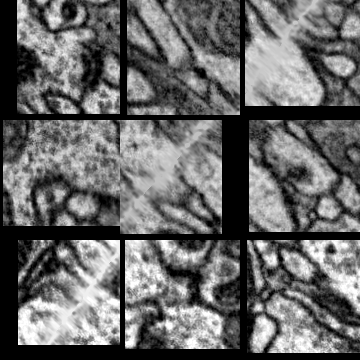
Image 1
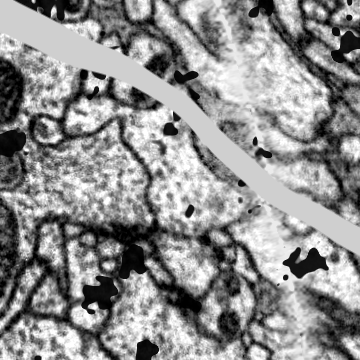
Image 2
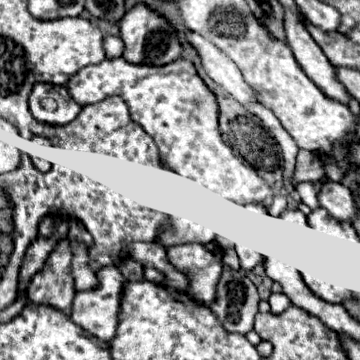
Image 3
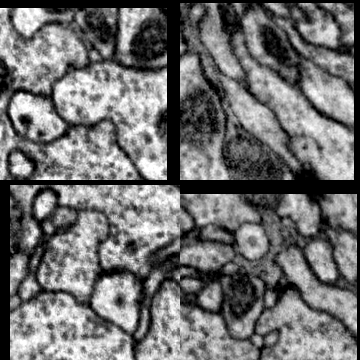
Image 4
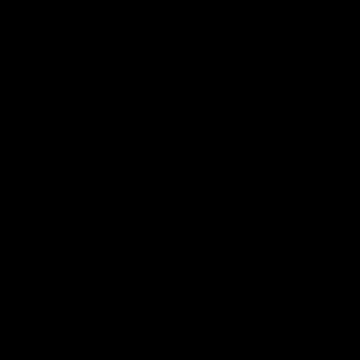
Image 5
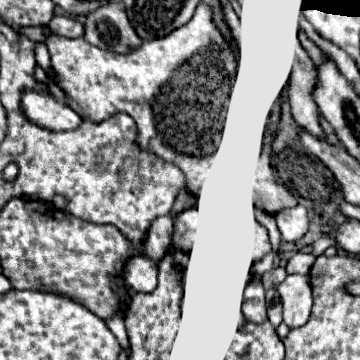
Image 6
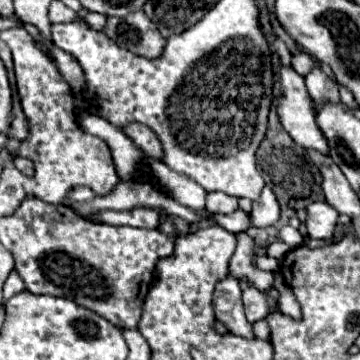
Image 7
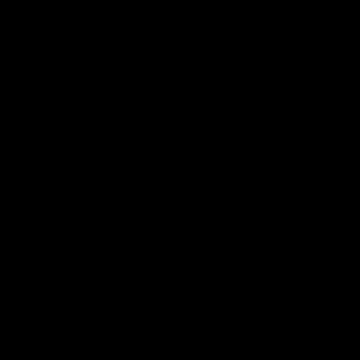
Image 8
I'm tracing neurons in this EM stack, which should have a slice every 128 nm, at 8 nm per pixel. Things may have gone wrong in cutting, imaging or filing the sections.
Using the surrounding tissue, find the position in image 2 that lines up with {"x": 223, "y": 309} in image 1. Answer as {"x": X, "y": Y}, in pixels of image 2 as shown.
{"x": 209, "y": 343}

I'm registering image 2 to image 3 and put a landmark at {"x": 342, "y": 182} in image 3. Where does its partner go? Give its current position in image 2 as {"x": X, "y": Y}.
{"x": 342, "y": 180}

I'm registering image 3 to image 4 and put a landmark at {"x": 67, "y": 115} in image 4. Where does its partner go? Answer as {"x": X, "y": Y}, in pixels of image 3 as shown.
{"x": 82, "y": 100}

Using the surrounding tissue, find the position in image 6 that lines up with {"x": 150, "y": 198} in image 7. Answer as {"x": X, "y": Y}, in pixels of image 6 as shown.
{"x": 133, "y": 195}

